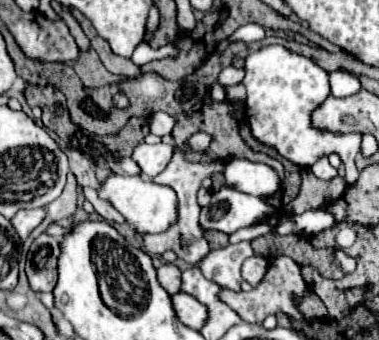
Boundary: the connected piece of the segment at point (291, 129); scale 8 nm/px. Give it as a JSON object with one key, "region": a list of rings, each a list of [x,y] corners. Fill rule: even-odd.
{"region":[[[282,45],[262,47],[260,51],[250,53],[244,59],[244,85],[248,89],[246,99],[246,119],[252,129],[252,135],[270,149],[276,149],[288,161],[300,165],[308,163],[308,149],[328,149],[330,153],[340,155],[346,169],[346,181],[352,185],[358,177],[356,165],[352,165],[356,153],[360,151],[362,135],[360,133],[344,133],[336,135],[326,129],[318,129],[312,125],[312,113],[326,101],[330,95],[328,73],[320,69],[314,61],[300,57]]]}

